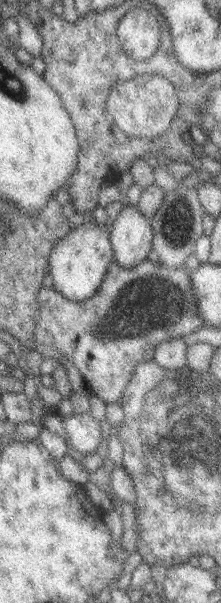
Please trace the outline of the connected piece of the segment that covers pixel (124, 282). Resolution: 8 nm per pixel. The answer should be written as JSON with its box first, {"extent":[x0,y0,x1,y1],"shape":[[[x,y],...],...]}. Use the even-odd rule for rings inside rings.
{"extent":[32,259,203,404],"shape":[[[146,259],[128,269],[122,269],[115,263],[110,264],[96,293],[80,303],[68,301],[53,289],[41,287],[36,297],[39,308],[36,313],[36,329],[32,329],[32,348],[40,353],[42,360],[54,360],[58,369],[65,370],[62,362],[68,362],[88,386],[89,392],[102,403],[120,404],[121,393],[134,367],[151,361],[153,350],[158,344],[174,338],[192,339],[194,333],[203,327],[196,312],[189,277],[186,268],[168,269]]]}

